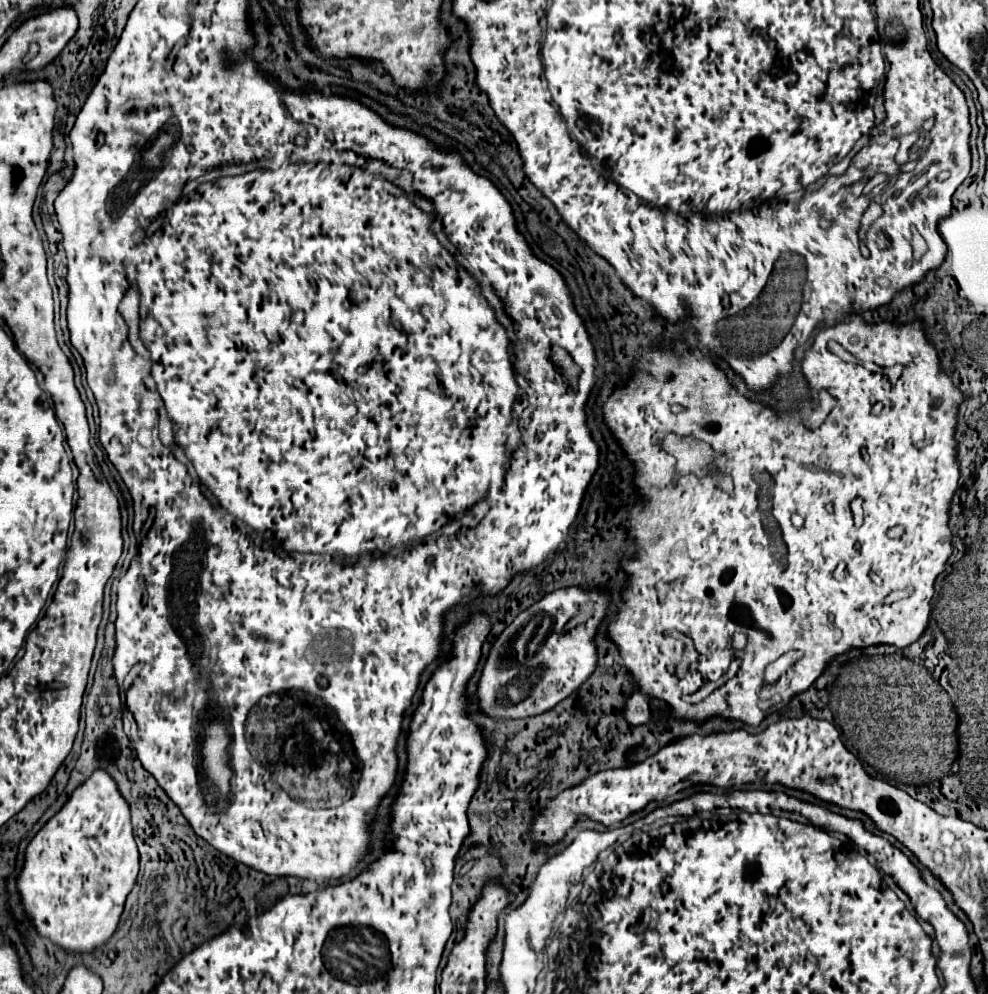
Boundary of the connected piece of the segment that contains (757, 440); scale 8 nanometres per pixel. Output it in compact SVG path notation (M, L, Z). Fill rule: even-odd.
M850 316L816 336L812 348L802 360L802 372L806 374L814 394L818 388L826 388L838 400L828 418L816 430L806 428L798 414L776 416L770 408L746 400L736 392L736 388L728 386L728 380L710 358L704 358L696 350L688 350L684 344L674 344L672 350L650 348L642 358L640 370L634 370L634 380L604 402L604 420L636 464L636 486L642 494L642 502L634 506L628 524L640 540L644 556L640 556L640 564L624 566L632 578L624 588L624 604L608 626L608 634L618 644L624 658L622 664L640 684L640 690L624 706L624 714L634 726L650 720L650 696L668 702L672 714L678 718L704 722L706 718L720 714L742 724L758 726L764 718L764 712L758 706L760 700L770 700L776 694L790 700L794 694L808 690L808 686L812 686L812 682L824 672L830 658L844 654L854 646L894 644L896 648L906 648L916 642L928 626L934 580L952 554L948 510L960 476L954 426L962 394L952 384L950 376L942 372L938 354L928 344L920 322L906 326L888 322L866 324L860 316ZM830 340L836 340L858 360L870 360L882 368L902 364L904 370L896 388L890 386L884 375L871 373L858 364L846 363L834 356L828 350ZM876 402L884 404L880 416L870 414L870 408ZM668 432L708 442L720 456L720 468L732 476L734 490L724 492L716 488L714 494L710 494L712 502L690 502L690 488L684 488L684 480L672 480L670 476L672 464L668 462L668 452L662 450L662 440ZM862 448L870 454L868 462L862 460ZM858 496L864 498L864 524L854 528L850 502ZM828 502L834 502L834 514L826 514L824 506ZM792 512L804 516L806 522L802 528L792 526ZM892 526L904 526L904 534L900 538L890 538L888 530ZM856 542L860 542L860 552L854 550ZM840 560L848 562L848 576L844 582L838 582L832 574ZM658 582L670 584L664 600L658 598ZM902 588L912 588L910 598L884 606L884 598L892 590ZM664 628L676 628L678 632L692 636L700 656L704 652L704 648L700 650L700 638L714 638L714 644L708 646L698 664L698 672L710 680L720 678L728 670L732 660L728 644L732 632L744 632L748 644L738 652L738 674L724 686L716 688L700 704L684 702L682 696L696 688L686 686L688 680L680 680L674 674L676 664L682 660L684 644L682 640L668 636ZM718 650L726 652L726 660L716 660L716 656L714 660L708 660L708 652L716 654ZM788 650L800 650L802 658L796 660L796 664L774 684L762 684L762 672L766 666Z

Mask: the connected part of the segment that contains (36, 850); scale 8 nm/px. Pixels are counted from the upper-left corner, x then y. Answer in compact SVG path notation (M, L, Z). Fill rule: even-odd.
M96 768L72 792L64 806L38 830L26 848L24 866L22 874L16 878L16 888L28 922L42 938L54 942L70 954L82 956L94 952L116 930L124 900L138 876L138 858L130 804L120 794L114 778L104 768Z

